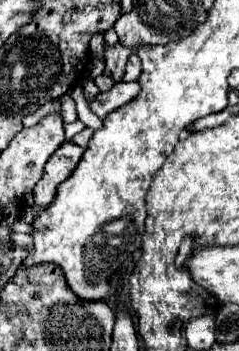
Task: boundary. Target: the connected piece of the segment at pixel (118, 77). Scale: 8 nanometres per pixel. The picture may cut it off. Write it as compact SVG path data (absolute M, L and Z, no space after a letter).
M105 45L105 67L109 69L111 77L115 83L123 81L123 75L125 75L125 63L127 63L127 57L131 55L131 51L123 45L115 45L115 47L109 47Z

